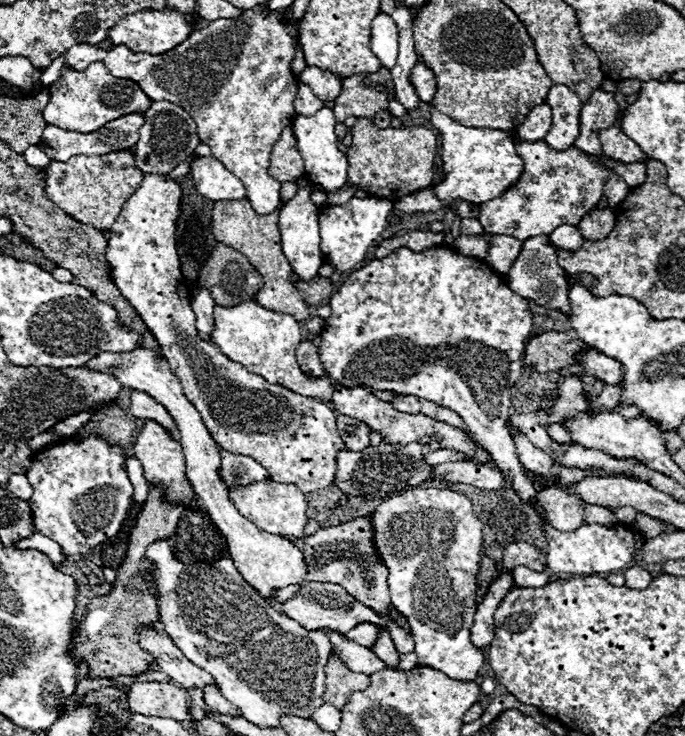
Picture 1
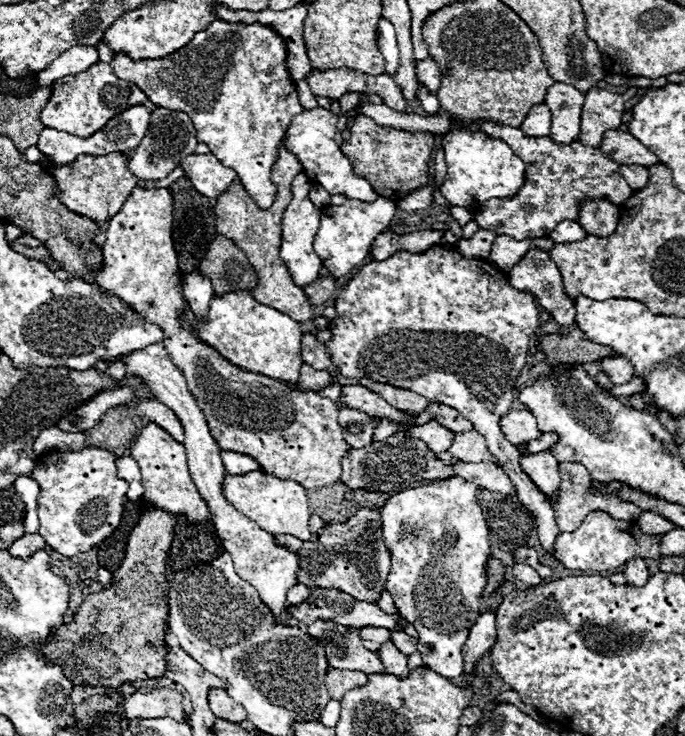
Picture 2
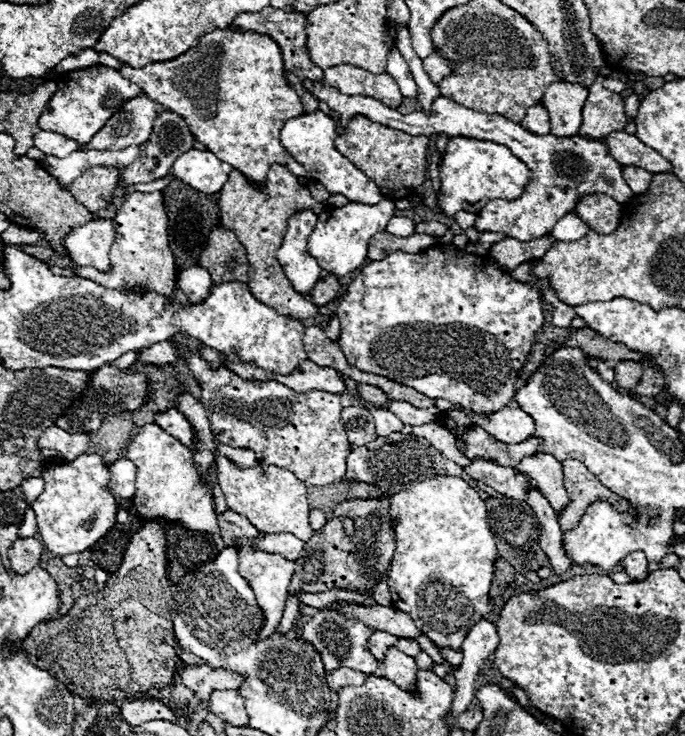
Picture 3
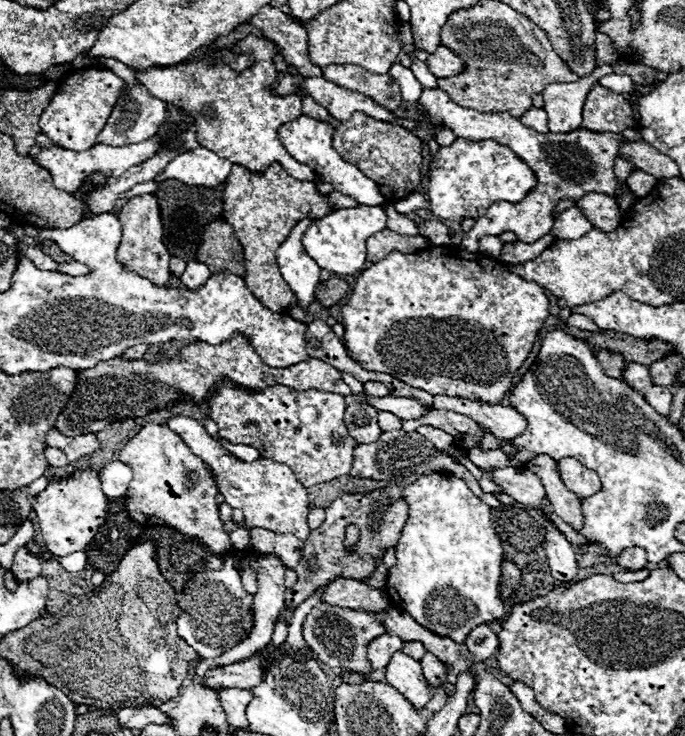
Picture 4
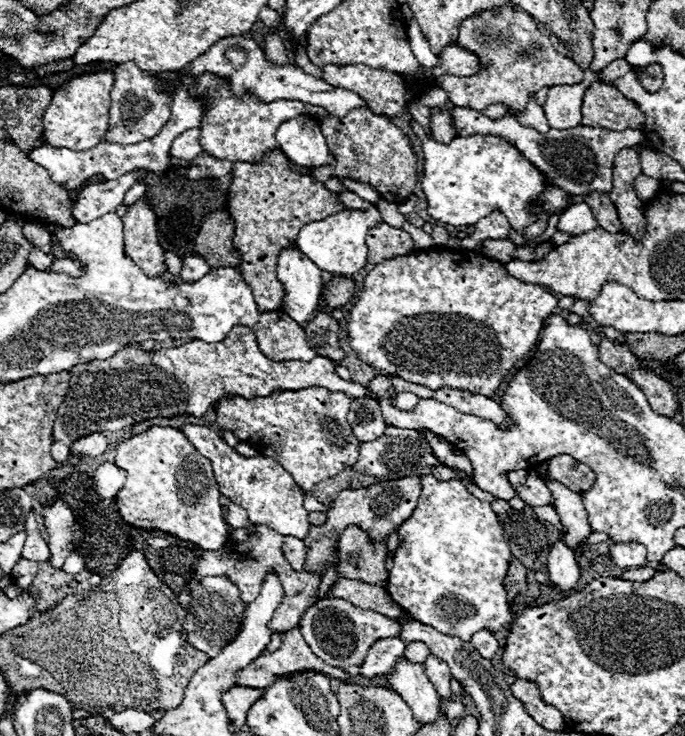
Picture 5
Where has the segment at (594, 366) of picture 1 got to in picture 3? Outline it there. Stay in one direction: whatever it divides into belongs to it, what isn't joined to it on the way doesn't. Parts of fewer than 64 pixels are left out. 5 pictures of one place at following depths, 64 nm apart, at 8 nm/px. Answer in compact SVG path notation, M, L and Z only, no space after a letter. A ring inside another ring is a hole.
M620 360L614 366L614 380L618 382L620 388L632 388L638 384L642 374L642 366L632 360Z

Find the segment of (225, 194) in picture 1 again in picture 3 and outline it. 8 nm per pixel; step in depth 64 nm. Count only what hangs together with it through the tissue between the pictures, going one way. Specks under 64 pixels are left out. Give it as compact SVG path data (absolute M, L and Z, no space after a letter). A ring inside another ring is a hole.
M190 150L174 162L170 174L204 194L216 194L228 182L232 170L230 164L218 160L208 150Z

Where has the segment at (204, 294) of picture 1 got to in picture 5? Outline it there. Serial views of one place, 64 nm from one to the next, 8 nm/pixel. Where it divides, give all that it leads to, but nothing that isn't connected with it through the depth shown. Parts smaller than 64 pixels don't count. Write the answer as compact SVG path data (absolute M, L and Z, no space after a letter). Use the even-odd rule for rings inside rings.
M198 254L196 256L188 256L182 262L184 264L182 264L180 276L182 276L184 282L196 282L196 280L200 280L202 276L206 276L210 272L210 266Z

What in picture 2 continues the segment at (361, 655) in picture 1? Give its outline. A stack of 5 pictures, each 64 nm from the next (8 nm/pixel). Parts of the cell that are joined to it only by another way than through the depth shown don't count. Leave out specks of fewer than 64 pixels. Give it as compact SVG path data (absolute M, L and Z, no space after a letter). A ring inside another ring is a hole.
M318 622L306 632L310 632L310 636L318 636L318 640L326 644L326 658L332 668L358 670L364 674L376 674L384 670L378 654L362 646L358 630L348 630L334 622Z

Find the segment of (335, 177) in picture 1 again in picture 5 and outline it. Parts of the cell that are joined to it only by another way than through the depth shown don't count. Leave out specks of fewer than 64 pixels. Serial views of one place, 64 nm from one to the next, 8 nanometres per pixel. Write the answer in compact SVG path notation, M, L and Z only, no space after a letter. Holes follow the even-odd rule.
M306 114L282 122L276 130L276 140L294 164L318 168L324 164L332 164L334 160L320 130L320 122ZM340 178L340 182L344 184L344 188L346 188L348 192L358 194L362 200L366 200L366 202L370 202L370 204L376 204L378 200L382 200L380 194L378 194L370 184L356 182L356 180L352 180L352 178Z

